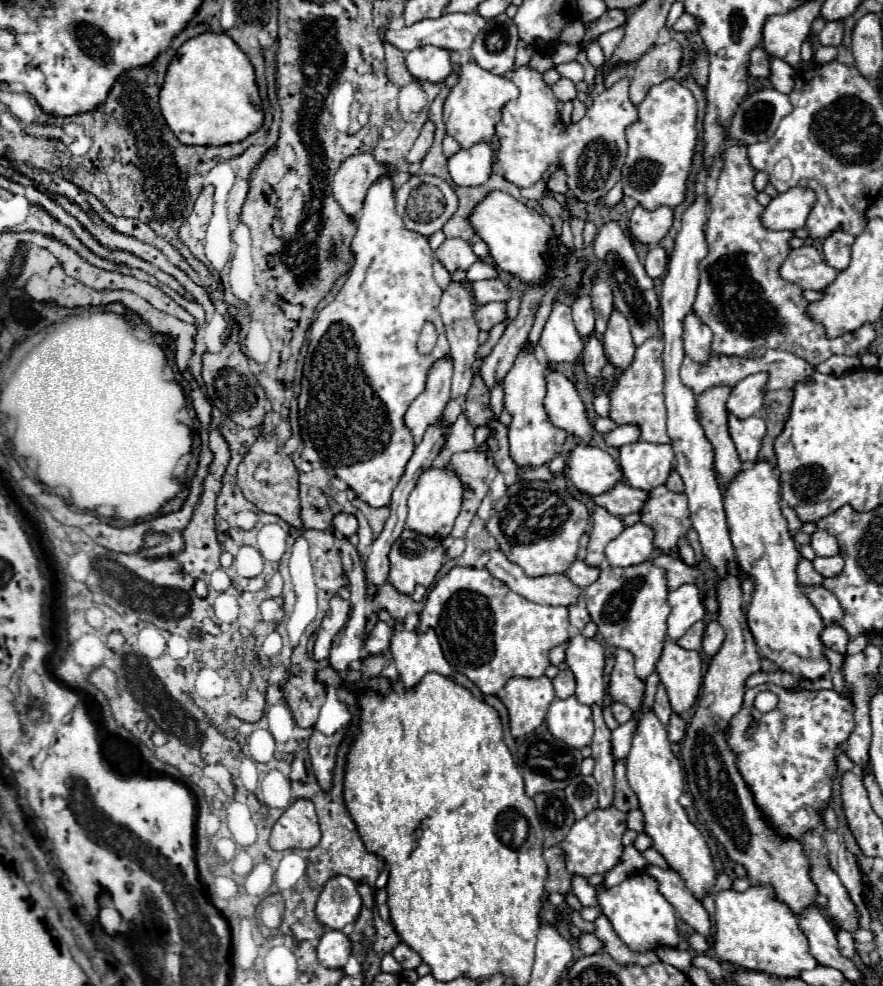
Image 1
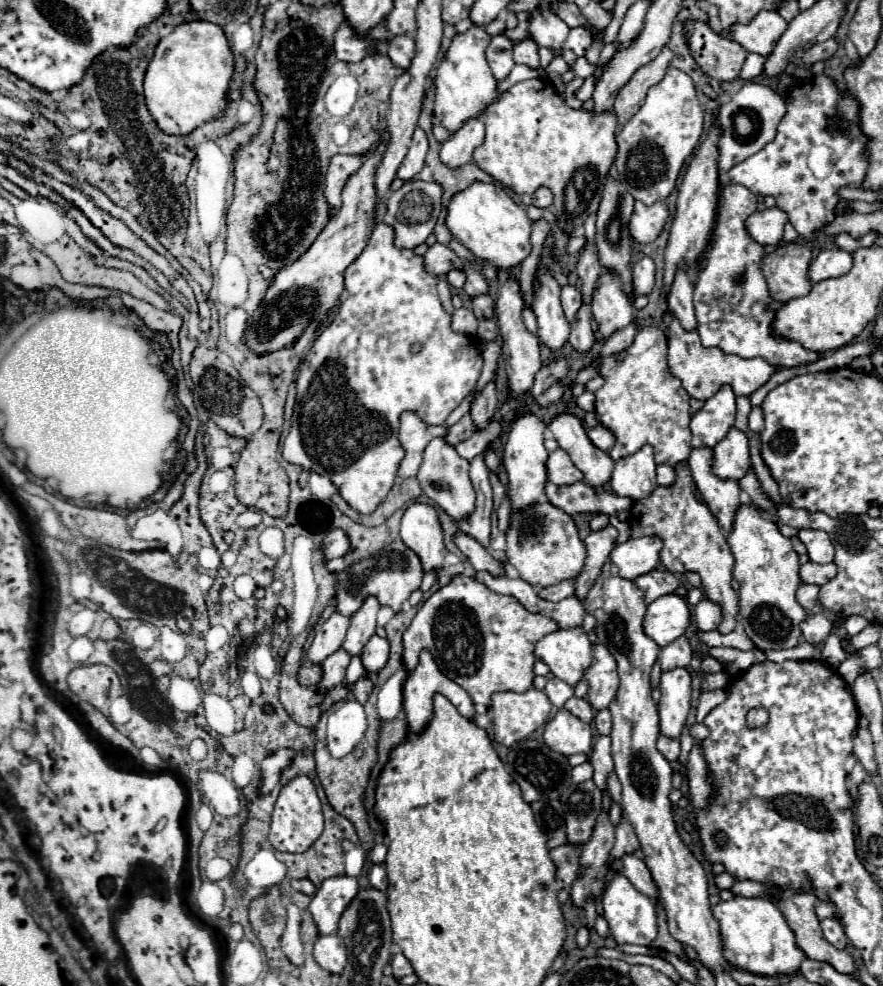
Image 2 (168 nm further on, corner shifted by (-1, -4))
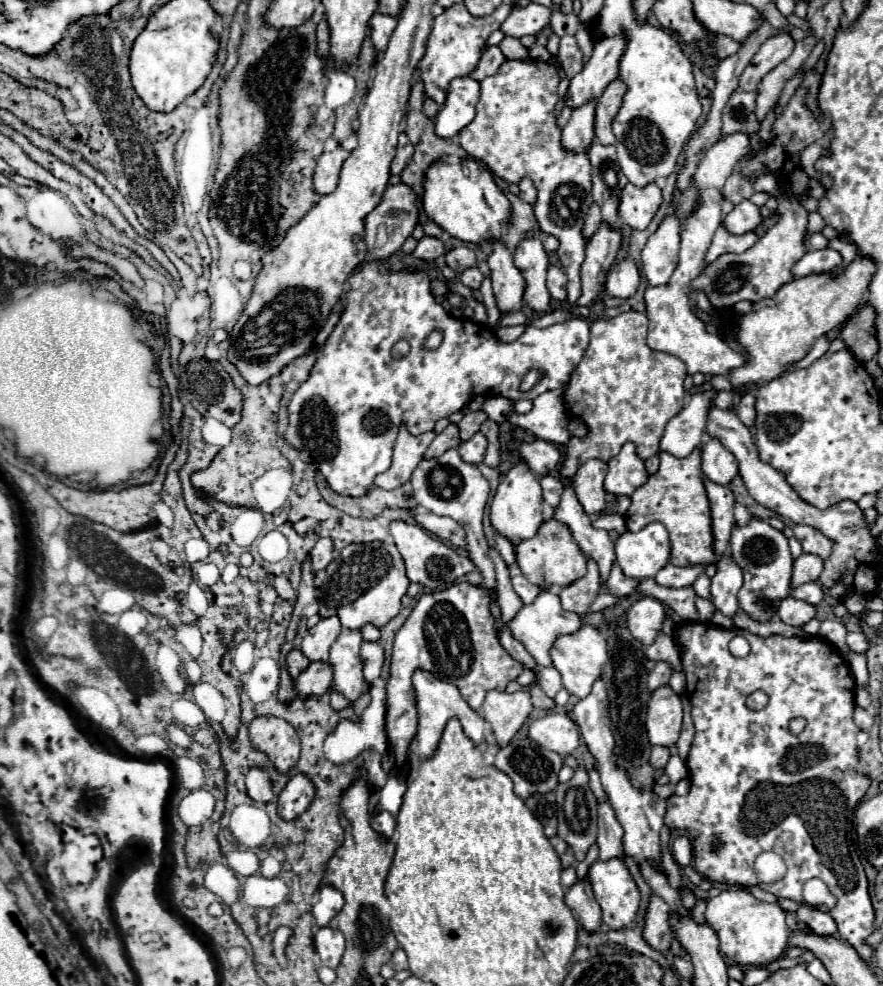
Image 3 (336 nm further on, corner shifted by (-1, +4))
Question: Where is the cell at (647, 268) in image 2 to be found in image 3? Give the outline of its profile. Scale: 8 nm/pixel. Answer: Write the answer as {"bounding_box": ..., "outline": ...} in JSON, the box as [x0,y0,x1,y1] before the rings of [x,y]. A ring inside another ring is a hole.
{"bounding_box":[605,259,641,299],"outline":[[[625,259],[625,261],[621,261],[621,263],[611,267],[609,277],[605,281],[605,293],[609,297],[627,299],[627,297],[631,297],[637,291],[639,279],[641,279],[641,273],[635,267],[635,263]]]}

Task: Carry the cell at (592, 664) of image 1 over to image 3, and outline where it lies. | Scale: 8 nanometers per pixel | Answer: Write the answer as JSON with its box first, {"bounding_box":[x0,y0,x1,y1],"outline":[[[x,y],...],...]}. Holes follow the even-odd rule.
{"bounding_box":[509,591,581,667],"outline":[[[543,591],[535,597],[535,601],[531,605],[523,605],[517,615],[511,619],[509,623],[509,631],[513,635],[513,639],[517,639],[519,643],[523,643],[523,647],[533,655],[533,659],[537,661],[537,665],[541,667],[549,667],[551,659],[549,659],[549,651],[551,645],[555,643],[557,637],[561,635],[569,635],[575,633],[581,627],[581,617],[577,613],[569,613],[561,607],[559,597],[553,591]]]}

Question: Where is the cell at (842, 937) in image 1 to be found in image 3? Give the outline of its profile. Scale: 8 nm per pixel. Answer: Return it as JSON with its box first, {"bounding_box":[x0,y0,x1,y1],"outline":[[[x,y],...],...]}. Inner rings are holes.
{"bounding_box":[797,905,837,935],"outline":[[[801,905],[797,911],[797,921],[799,923],[805,923],[809,925],[809,929],[815,933],[815,935],[833,935],[837,931],[837,925],[833,921],[833,917],[829,913],[823,913],[819,909],[813,909],[809,905]]]}

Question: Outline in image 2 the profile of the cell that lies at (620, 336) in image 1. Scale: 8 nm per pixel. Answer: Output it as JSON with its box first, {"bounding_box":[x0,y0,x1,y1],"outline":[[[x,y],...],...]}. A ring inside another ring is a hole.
{"bounding_box":[593,271,633,339],"outline":[[[605,271],[599,279],[599,287],[593,299],[593,317],[599,323],[599,333],[609,339],[619,329],[633,321],[633,305],[621,289],[619,277]]]}

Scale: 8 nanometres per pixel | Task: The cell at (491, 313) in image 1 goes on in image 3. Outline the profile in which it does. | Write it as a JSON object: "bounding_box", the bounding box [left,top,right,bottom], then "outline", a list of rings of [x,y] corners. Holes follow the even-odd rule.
{"bounding_box":[459,267,483,289],"outline":[[[471,267],[471,269],[465,269],[461,275],[459,275],[461,283],[467,285],[469,289],[479,289],[481,281],[483,281],[483,273],[477,269],[477,267]]]}

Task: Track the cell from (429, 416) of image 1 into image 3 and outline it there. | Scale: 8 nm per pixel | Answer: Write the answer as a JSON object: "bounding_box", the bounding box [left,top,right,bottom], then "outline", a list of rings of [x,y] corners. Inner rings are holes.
{"bounding_box":[375,427,435,491],"outline":[[[401,427],[395,449],[393,449],[393,465],[385,473],[375,477],[375,485],[391,491],[391,489],[397,489],[399,485],[407,483],[413,469],[423,459],[423,453],[429,447],[429,443],[433,441],[433,437],[435,437],[433,431],[413,437],[407,433],[405,427]]]}

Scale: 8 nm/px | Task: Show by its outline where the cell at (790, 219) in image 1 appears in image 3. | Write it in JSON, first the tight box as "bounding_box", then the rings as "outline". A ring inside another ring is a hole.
{"bounding_box":[723,199,763,235],"outline":[[[743,199],[733,207],[733,211],[723,219],[725,229],[731,235],[743,235],[749,231],[755,231],[757,225],[763,221],[757,205],[753,205],[749,199]]]}

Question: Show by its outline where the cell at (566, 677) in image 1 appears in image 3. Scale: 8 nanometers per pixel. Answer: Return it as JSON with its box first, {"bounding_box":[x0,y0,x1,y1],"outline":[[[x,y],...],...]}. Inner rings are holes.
{"bounding_box":[539,667,561,697],"outline":[[[543,667],[539,671],[539,685],[545,691],[547,697],[555,697],[561,691],[561,677],[559,671],[555,671],[553,667]]]}

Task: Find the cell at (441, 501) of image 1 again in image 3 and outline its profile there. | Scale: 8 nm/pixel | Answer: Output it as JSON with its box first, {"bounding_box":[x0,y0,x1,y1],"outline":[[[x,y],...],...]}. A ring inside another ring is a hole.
{"bounding_box":[391,521,475,591],"outline":[[[395,521],[395,523],[391,523],[391,535],[403,557],[403,563],[407,569],[407,579],[411,583],[419,583],[431,591],[443,591],[443,589],[451,587],[457,577],[461,577],[469,571],[475,571],[475,565],[471,559],[465,559],[455,549],[451,549],[449,545],[445,545],[439,539],[435,539],[433,535],[429,535],[417,523]]]}

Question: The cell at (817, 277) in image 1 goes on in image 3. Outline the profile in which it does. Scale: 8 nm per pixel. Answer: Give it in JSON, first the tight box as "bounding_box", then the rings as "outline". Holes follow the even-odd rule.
{"bounding_box":[693,193,807,311],"outline":[[[791,193],[779,195],[777,203],[779,203],[779,221],[773,229],[769,229],[765,235],[761,235],[759,241],[747,251],[737,253],[737,255],[725,253],[721,257],[717,257],[693,281],[693,289],[703,291],[717,311],[727,311],[731,305],[735,305],[741,299],[755,303],[765,297],[773,297],[781,285],[785,285],[793,279],[791,267],[807,251],[807,247],[805,247],[807,211],[801,207],[801,203]]]}

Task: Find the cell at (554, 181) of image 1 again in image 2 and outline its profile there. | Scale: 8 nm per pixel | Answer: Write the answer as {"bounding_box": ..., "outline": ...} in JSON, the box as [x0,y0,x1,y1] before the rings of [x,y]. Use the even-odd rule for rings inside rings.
{"bounding_box":[533,187,553,207],"outline":[[[539,187],[533,193],[533,205],[535,207],[551,207],[551,201],[553,201],[553,193],[547,187]]]}

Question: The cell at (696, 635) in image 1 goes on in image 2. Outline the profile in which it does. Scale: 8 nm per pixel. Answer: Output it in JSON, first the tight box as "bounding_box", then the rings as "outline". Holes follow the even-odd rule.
{"bounding_box":[659,637,693,671],"outline":[[[681,637],[681,639],[665,645],[659,655],[659,663],[665,671],[673,669],[673,667],[689,667],[691,659],[693,659],[693,647],[687,637]]]}

